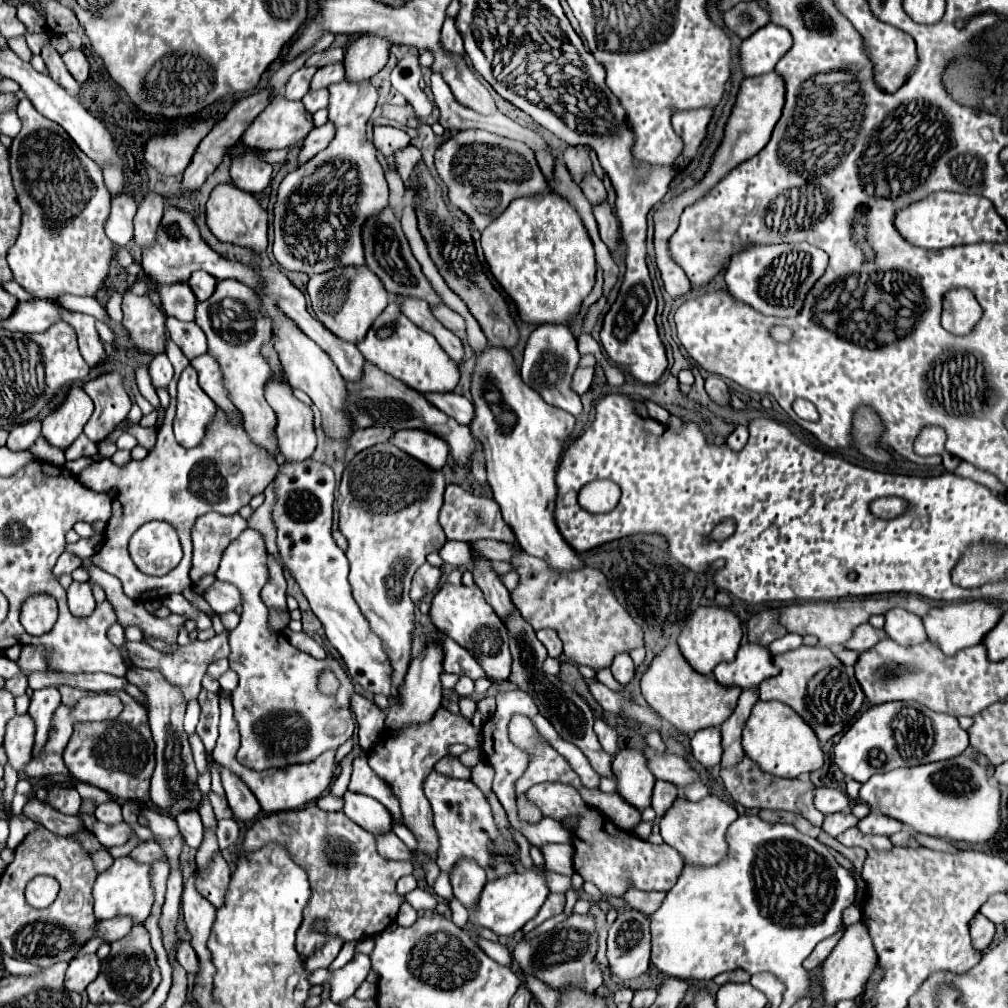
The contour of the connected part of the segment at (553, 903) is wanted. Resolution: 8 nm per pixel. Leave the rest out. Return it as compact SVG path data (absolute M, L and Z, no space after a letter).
M550 893L548 899L544 901L544 905L540 907L538 915L536 915L534 919L530 919L530 921L524 925L522 931L528 933L528 931L532 931L534 927L538 927L540 923L544 923L546 919L550 919L550 917L562 913L562 911L564 911L564 905L566 905L566 897L564 897L564 893Z

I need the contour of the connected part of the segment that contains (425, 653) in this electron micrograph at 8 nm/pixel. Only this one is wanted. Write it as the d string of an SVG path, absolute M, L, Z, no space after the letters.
M438 643L422 647L420 655L416 659L412 659L412 663L410 663L410 669L406 673L404 687L402 687L400 695L396 697L396 701L388 709L386 727L392 731L398 731L406 725L418 725L418 723L430 721L442 701L442 685L440 685L442 673L444 673L442 671L442 647L438 647Z

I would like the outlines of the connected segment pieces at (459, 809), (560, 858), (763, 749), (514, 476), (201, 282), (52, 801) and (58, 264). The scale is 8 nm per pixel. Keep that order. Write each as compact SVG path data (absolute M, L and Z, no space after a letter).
M432 771L424 783L424 793L432 803L434 811L434 827L438 831L440 849L438 849L438 867L446 873L452 871L454 863L462 857L470 857L478 861L480 867L488 869L492 861L492 847L500 843L498 827L492 819L492 809L482 795L482 791L464 779L452 779Z
M548 843L542 845L544 857L546 857L546 869L562 873L562 875L572 875L572 849L570 845L558 845L558 843Z
M758 701L752 709L746 727L742 731L744 753L776 777L798 777L800 773L816 771L824 765L824 753L820 749L818 737L814 731L800 719L788 705L780 701Z
M486 345L486 349L476 355L470 393L476 413L470 431L474 439L482 443L488 485L506 523L514 529L522 551L544 559L554 571L582 567L582 559L562 539L554 521L556 465L562 443L572 433L576 419L544 403L542 397L522 381L512 353L504 347Z
M194 271L188 283L190 283L196 299L198 299L198 301L206 301L206 299L214 293L218 279L214 279L214 277L212 277L210 273L206 273L206 271Z
M52 787L52 789L48 789L46 805L50 805L52 809L56 809L64 815L78 815L80 803L82 803L82 799L74 787Z
M28 99L18 103L16 111L22 121L22 131L14 137L10 147L10 173L22 207L22 227L16 243L8 251L8 263L14 279L34 293L36 299L56 299L62 293L96 297L114 255L114 247L104 235L104 223L110 213L110 193L104 185L102 169L78 151L78 145L70 139L70 135L66 135L58 123L40 115Z

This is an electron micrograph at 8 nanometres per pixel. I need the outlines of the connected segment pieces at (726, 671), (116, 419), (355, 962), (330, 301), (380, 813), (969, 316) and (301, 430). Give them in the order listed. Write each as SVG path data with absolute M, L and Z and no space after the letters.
M746 643L738 649L734 661L720 663L714 669L714 679L728 689L756 689L764 679L774 677L778 673L780 669L772 665L772 655L766 647Z
M102 373L84 383L84 389L94 401L94 413L84 427L84 433L90 441L98 443L106 439L120 421L126 419L132 401L120 373Z
M354 953L352 961L346 963L342 969L334 971L330 979L320 979L320 971L310 973L310 983L320 985L328 981L332 987L332 1001L340 1003L356 993L356 989L360 987L360 983L366 979L368 973L370 973L370 957L364 953Z
M346 267L322 275L312 275L308 281L308 295L318 321L342 341L354 345L366 337L370 325L390 301L388 291L368 267Z
M346 791L344 797L344 813L362 829L378 835L392 831L392 815L386 811L386 807L382 807L382 803L352 791Z
M954 289L944 295L942 327L954 335L966 335L980 321L982 307L968 289Z
M274 337L268 343L262 345L262 355L266 355L266 359L270 359L270 365L274 367L274 379L270 379L270 383L266 385L266 399L268 399L270 407L274 409L274 413L278 417L278 425L276 425L278 447L280 447L282 455L288 461L310 459L310 455L316 449L316 435L314 435L314 425L312 425L312 409L310 409L310 405L296 399L292 395L292 387L286 381L282 381L280 373L284 373L284 371L282 371L282 363L278 363L278 353L274 351Z

